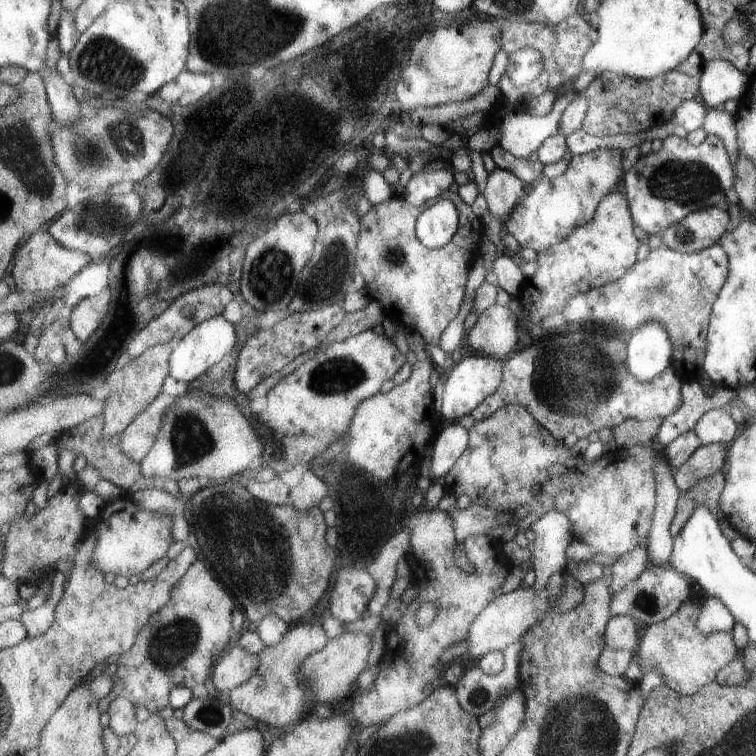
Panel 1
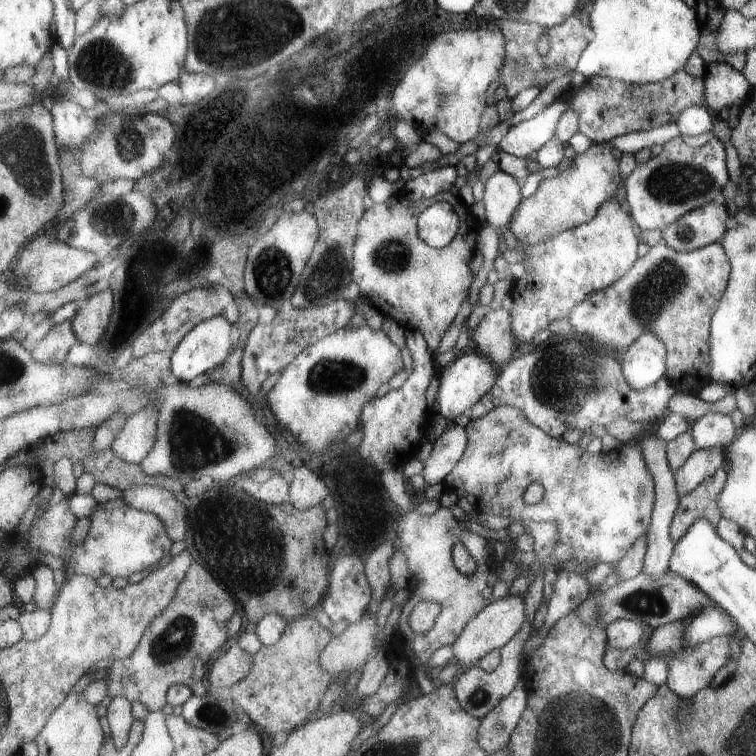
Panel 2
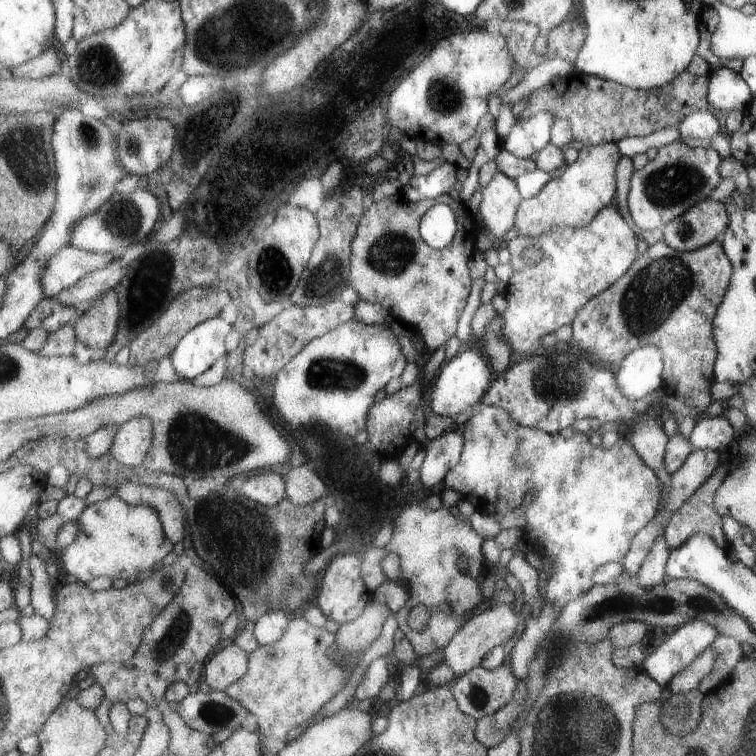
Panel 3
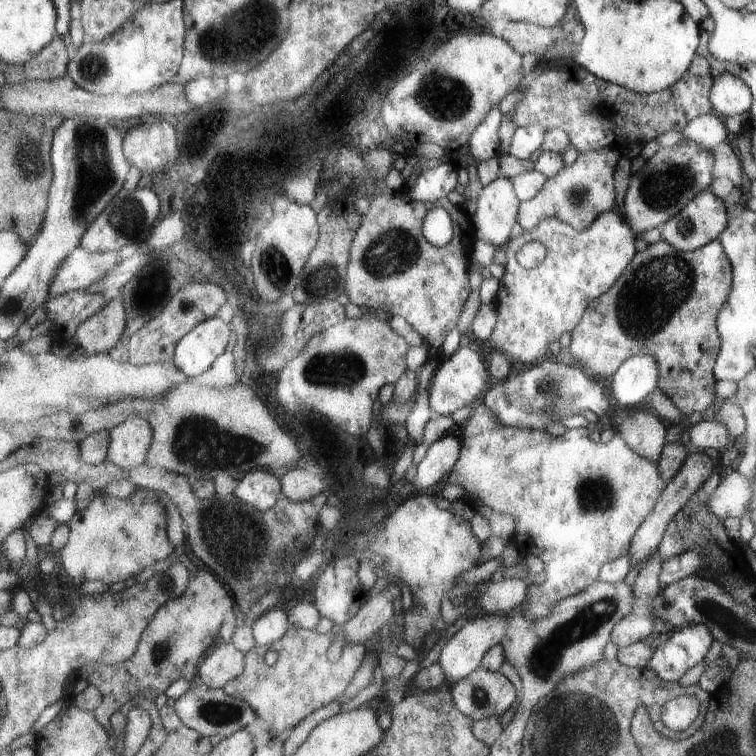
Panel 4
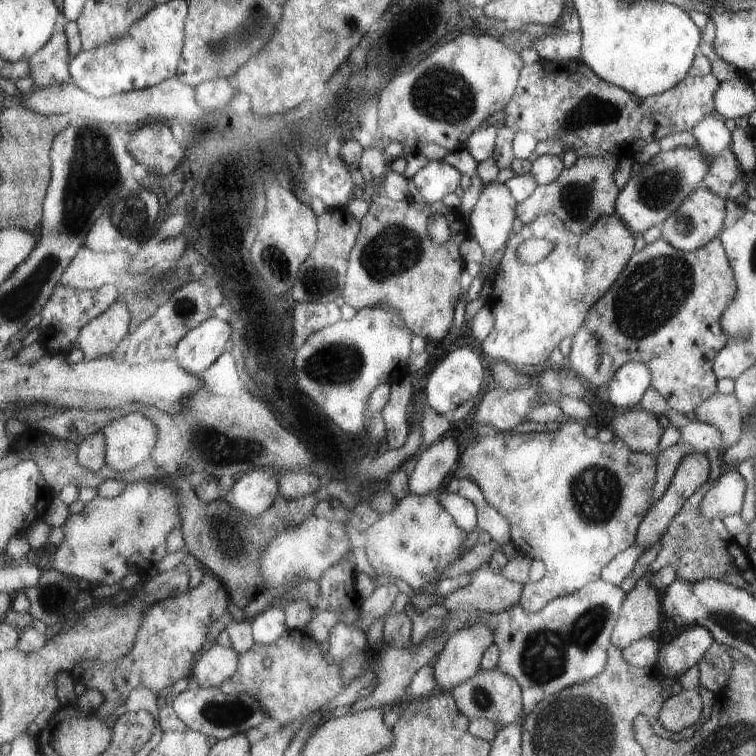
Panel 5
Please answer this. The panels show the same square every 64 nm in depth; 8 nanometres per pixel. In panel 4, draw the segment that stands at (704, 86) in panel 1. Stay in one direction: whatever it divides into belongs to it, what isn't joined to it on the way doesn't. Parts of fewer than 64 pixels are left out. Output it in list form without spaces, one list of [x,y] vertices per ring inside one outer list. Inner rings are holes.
[[[723,74],[719,78],[713,78],[709,102],[719,118],[725,120],[729,116],[741,116],[743,112],[749,112],[751,100],[753,98],[749,94],[749,88],[739,76]]]

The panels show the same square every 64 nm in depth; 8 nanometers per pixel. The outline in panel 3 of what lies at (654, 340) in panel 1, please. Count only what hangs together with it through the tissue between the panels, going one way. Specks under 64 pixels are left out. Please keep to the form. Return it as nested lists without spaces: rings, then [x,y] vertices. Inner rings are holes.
[[[645,346],[621,360],[615,370],[615,380],[619,384],[621,396],[637,402],[661,388],[661,372],[661,352],[655,346]]]

